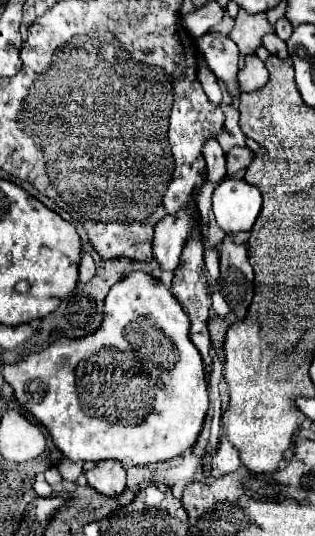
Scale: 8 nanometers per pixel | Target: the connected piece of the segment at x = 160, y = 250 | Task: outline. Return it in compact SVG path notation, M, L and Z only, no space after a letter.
M196 202L192 206L178 210L172 216L162 218L160 224L156 226L152 254L162 270L176 270L178 266L180 254L184 250L184 242L190 238L190 232L196 226L196 216L192 210L194 206Z

